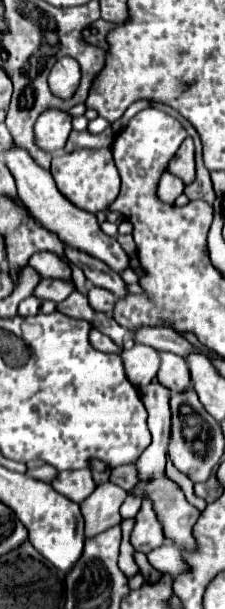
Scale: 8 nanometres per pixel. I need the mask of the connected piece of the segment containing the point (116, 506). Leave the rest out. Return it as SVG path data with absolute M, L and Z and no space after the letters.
M110 480L96 486L96 490L80 504L88 538L120 524L119 510L126 496L126 490L118 488L118 484L112 484Z

